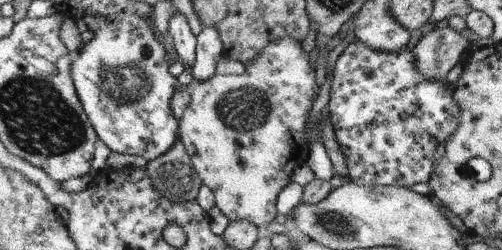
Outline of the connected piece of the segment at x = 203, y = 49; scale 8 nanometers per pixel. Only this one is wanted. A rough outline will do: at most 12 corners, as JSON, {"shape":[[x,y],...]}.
{"shape":[[214,26],[197,34],[196,60],[196,82],[217,74],[224,45]]}

